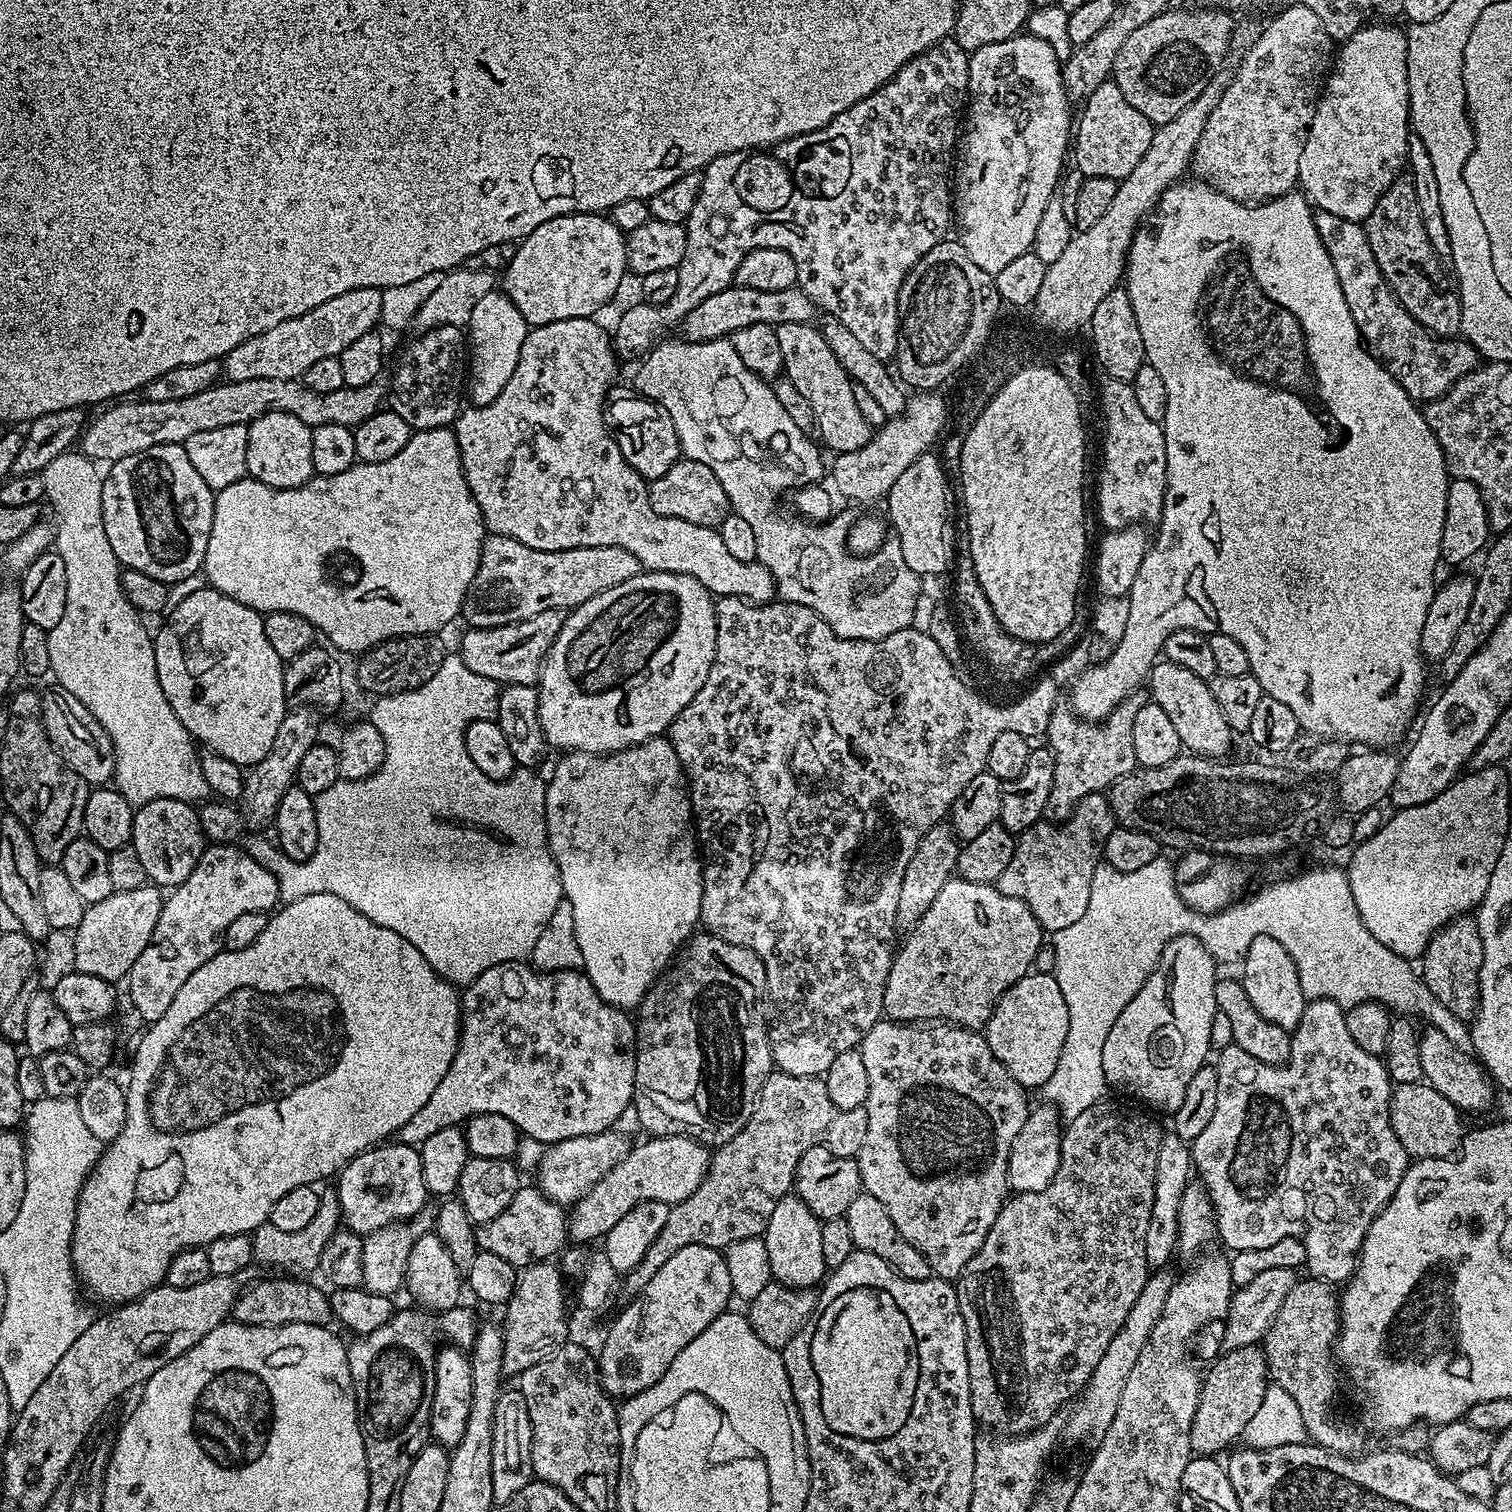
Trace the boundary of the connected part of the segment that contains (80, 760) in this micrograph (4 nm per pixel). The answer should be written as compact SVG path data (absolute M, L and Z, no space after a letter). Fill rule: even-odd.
M45 691L42 696L42 718L48 741L88 785L107 785L116 774L116 755L107 730L100 725L98 718L94 718L94 714L90 714L90 710L86 710L86 706L82 706L82 702L78 702L78 698L74 698L74 694L55 691Z

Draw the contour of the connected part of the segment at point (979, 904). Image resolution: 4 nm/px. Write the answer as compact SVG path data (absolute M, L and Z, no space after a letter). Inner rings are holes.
M950 878L946 882L946 886L942 886L942 890L938 890L938 894L934 897L934 902L930 902L930 906L920 921L913 928L907 929L904 945L895 949L892 957L892 965L890 966L890 974L886 978L886 990L884 991L884 1016L889 1020L897 1022L943 1022L945 1024L955 1024L962 1028L970 1028L980 1030L987 1025L988 1019L992 1017L992 1011L996 1008L996 1004L1002 998L1002 994L1006 990L1010 990L1010 986L1014 986L1014 982L1018 982L1023 976L1027 976L1033 971L1036 963L1036 955L1038 950L1045 943L1046 936L1040 927L1038 918L1034 918L1034 914L1030 910L1030 906L1026 906L1026 902L1022 902L1018 898L1010 898L1006 894L1002 894L996 889L995 884L983 884L982 882L970 882L959 878Z

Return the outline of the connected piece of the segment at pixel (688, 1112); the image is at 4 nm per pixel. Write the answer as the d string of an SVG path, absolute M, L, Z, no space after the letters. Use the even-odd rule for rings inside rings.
M704 930L693 935L688 943L676 953L676 959L660 973L659 978L652 983L650 989L640 1000L638 1013L640 1021L635 1021L636 1030L636 1073L634 1074L634 1112L640 1119L642 1127L652 1136L688 1136L705 1146L719 1146L730 1142L734 1134L738 1134L748 1124L748 1119L754 1114L756 1100L760 1096L762 1086L772 1071L772 1047L768 1041L768 1026L766 1023L766 970L764 964L754 954L754 950L734 946L734 942L726 942Z

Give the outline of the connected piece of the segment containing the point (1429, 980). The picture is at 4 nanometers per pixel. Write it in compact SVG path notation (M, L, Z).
M1468 914L1456 917L1434 933L1424 951L1422 978L1430 994L1458 1017L1471 1017L1478 1007L1483 953L1480 931L1475 919Z

